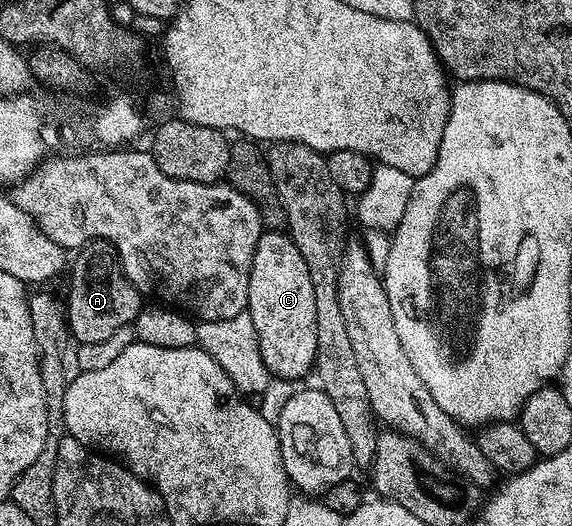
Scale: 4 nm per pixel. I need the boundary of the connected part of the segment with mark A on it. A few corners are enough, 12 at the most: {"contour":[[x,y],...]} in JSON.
{"contour":[[106,241],[69,265],[68,334],[99,343],[145,301]]}

